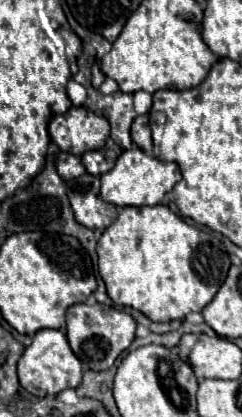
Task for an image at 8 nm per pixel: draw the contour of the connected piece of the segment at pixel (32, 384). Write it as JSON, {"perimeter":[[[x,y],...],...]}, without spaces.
{"perimeter":[[[40,330],[36,332],[32,344],[24,350],[22,358],[18,360],[18,378],[24,390],[30,394],[44,398],[56,396],[66,388],[76,388],[82,380],[82,364],[70,350],[70,344],[60,330]]]}

